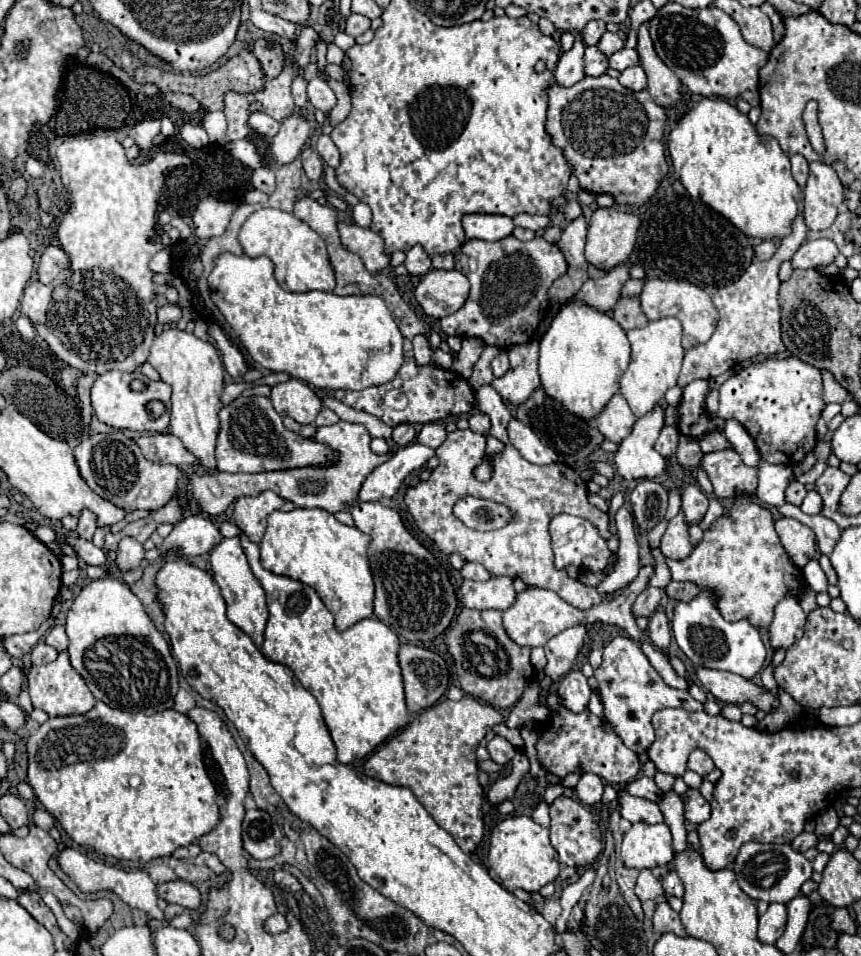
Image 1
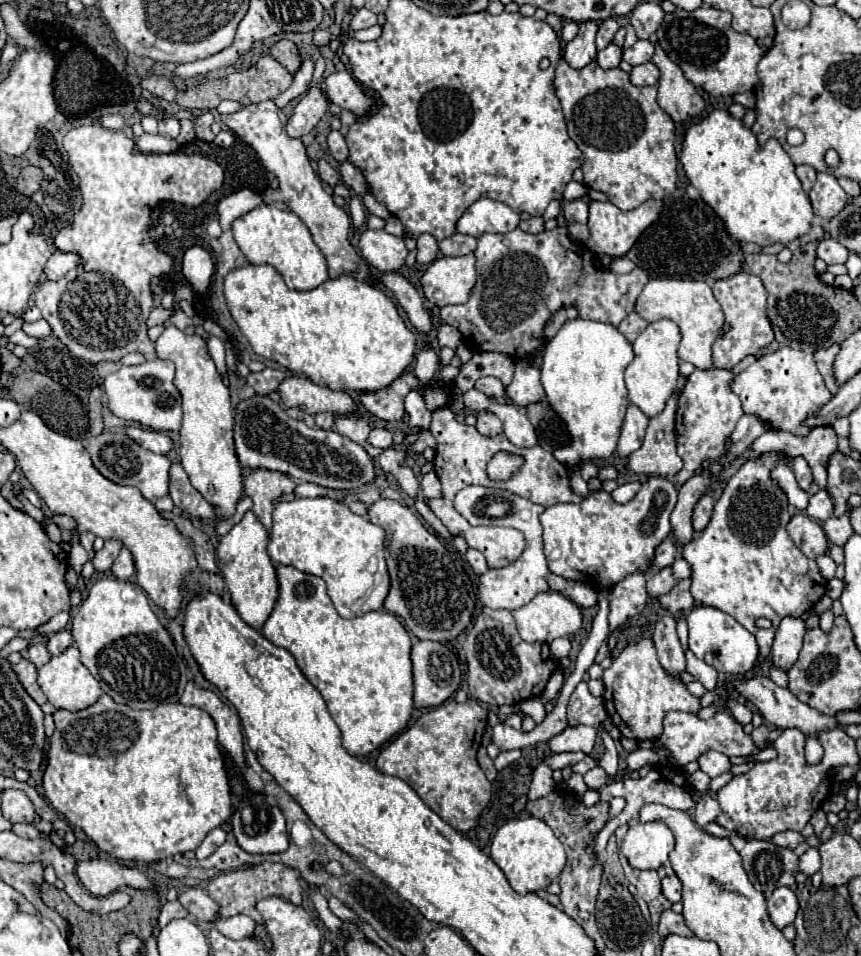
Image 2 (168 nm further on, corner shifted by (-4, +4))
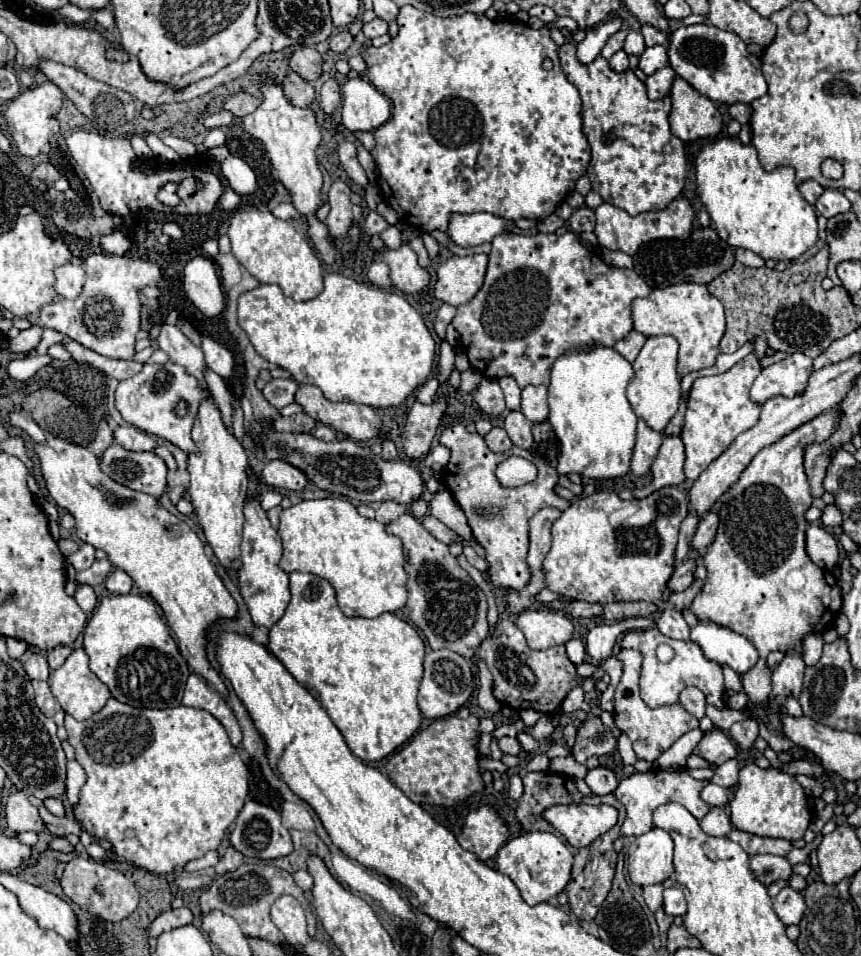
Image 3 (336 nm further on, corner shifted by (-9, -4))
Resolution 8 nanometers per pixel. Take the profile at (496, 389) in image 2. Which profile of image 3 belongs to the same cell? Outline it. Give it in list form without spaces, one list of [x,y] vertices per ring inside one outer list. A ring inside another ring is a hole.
[[[483,378],[473,396],[475,396],[475,402],[479,404],[479,408],[489,416],[499,416],[505,410],[503,392],[501,392],[501,386],[497,384],[497,380]]]

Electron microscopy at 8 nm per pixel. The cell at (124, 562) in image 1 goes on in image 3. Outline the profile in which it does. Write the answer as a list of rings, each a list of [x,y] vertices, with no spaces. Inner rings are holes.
[[[113,570],[113,572],[107,576],[105,586],[107,586],[107,590],[113,592],[113,594],[129,594],[133,582],[131,582],[131,578],[129,578],[123,570]]]

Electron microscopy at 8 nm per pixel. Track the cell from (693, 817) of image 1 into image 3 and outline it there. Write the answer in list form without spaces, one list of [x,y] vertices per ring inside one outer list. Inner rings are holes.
[[[711,808],[709,814],[701,820],[701,828],[709,836],[727,836],[733,830],[733,824],[723,808]]]

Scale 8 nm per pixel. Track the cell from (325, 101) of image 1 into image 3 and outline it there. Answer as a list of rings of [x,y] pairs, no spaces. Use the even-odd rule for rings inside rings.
[[[351,78],[343,84],[343,110],[341,122],[347,130],[375,130],[383,122],[387,122],[391,114],[389,100],[375,90],[363,78]]]

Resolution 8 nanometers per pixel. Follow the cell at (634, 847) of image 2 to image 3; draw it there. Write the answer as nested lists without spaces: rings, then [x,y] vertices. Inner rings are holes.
[[[653,828],[637,836],[629,848],[629,878],[637,886],[661,884],[673,874],[673,840],[661,830]]]

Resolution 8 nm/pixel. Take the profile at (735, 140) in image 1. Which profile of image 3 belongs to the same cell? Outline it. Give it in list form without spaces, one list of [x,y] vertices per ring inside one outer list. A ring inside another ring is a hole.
[[[739,138],[713,140],[699,152],[695,170],[699,198],[729,246],[751,250],[763,260],[793,262],[817,242],[817,216],[795,184],[795,170],[781,166],[765,172],[753,144],[743,146]]]

